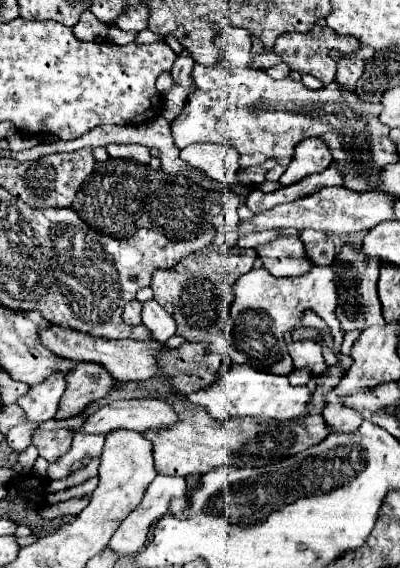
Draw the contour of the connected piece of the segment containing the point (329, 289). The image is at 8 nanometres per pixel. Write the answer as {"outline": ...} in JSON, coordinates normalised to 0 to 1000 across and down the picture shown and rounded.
{"outline":[[[783,468],[778,479],[768,479],[758,486],[738,486],[738,489],[688,489],[663,472],[633,472],[628,479],[608,482],[588,500],[588,528],[583,528],[578,556],[573,556],[578,574],[563,574],[563,581],[553,585],[553,595],[548,595],[548,602],[538,602],[538,609],[548,613],[548,623],[568,627],[583,641],[628,641],[633,648],[648,648],[648,651],[663,651],[678,658],[723,658],[733,651],[733,637],[728,637],[728,627],[718,623],[718,606],[713,606],[708,592],[718,581],[728,581],[733,574],[748,570],[753,549],[783,546],[818,567],[818,574],[833,585],[833,618],[808,618],[815,641],[830,644],[845,639],[845,623],[853,602],[858,602],[858,581],[848,574],[848,563],[838,560],[838,539],[843,539],[838,482],[818,468]]]}

